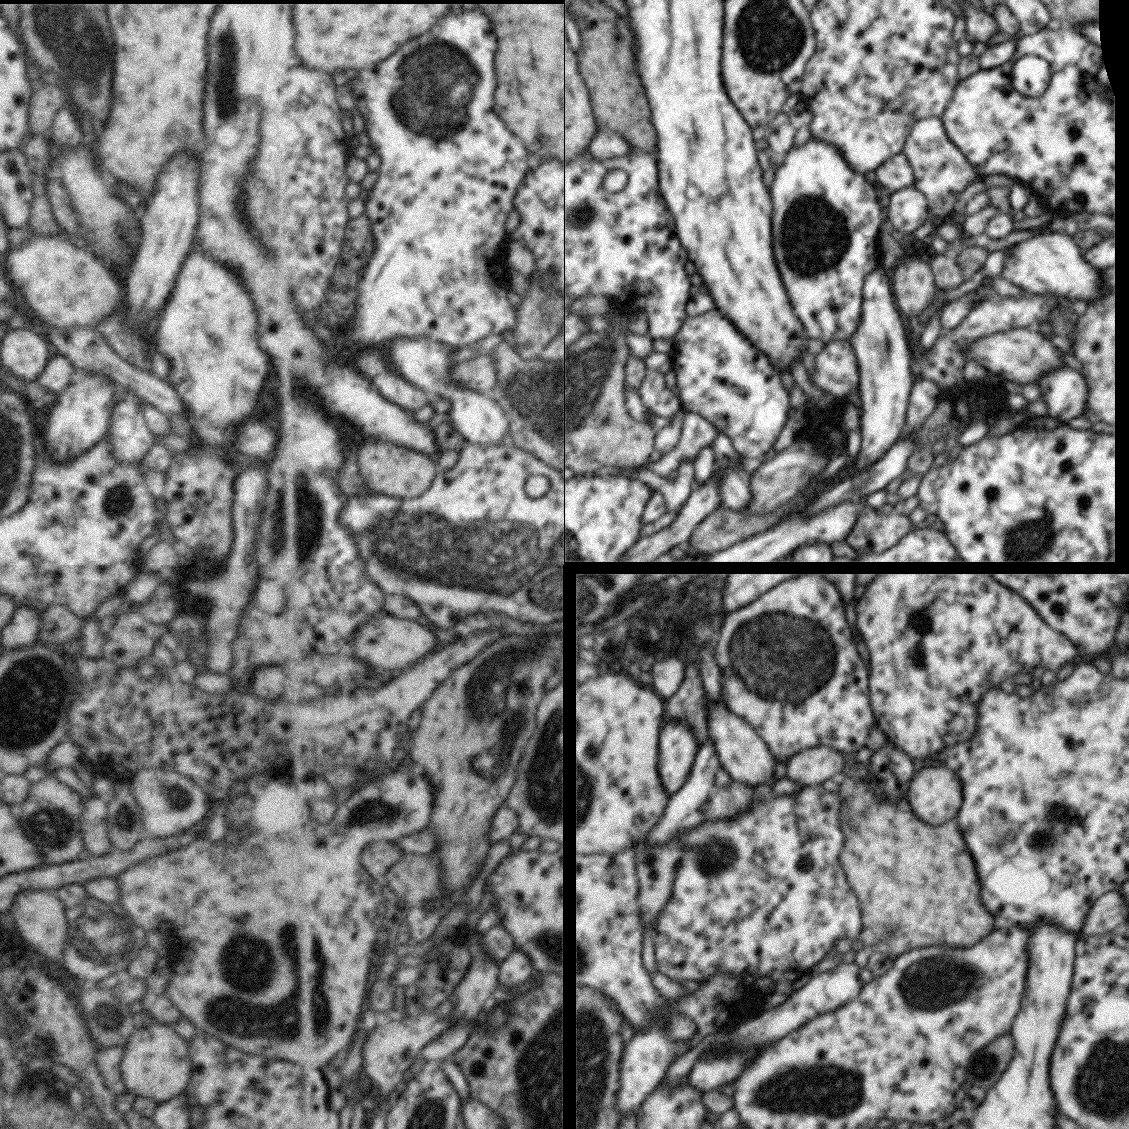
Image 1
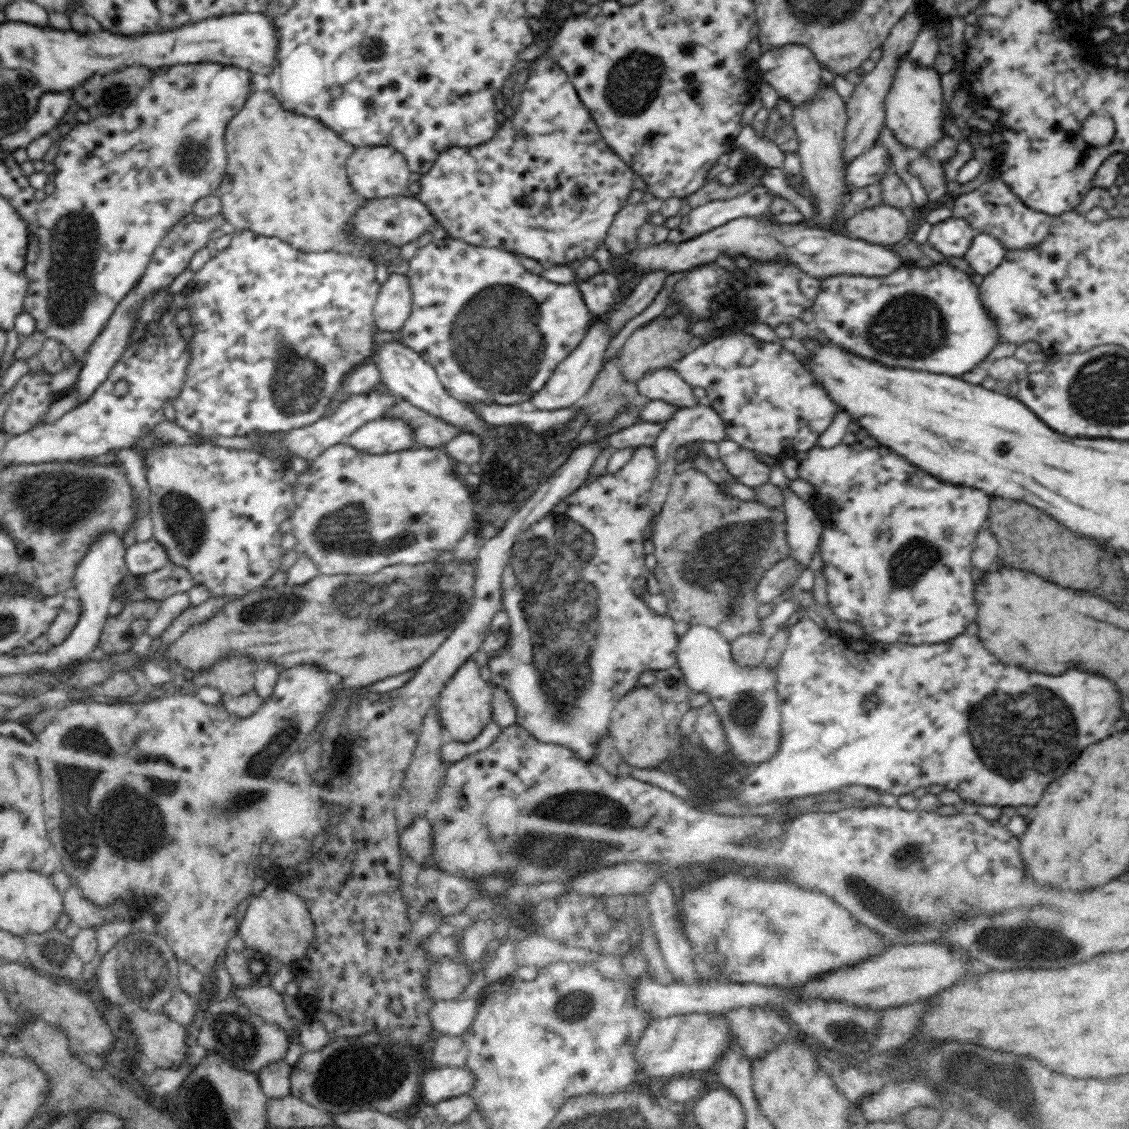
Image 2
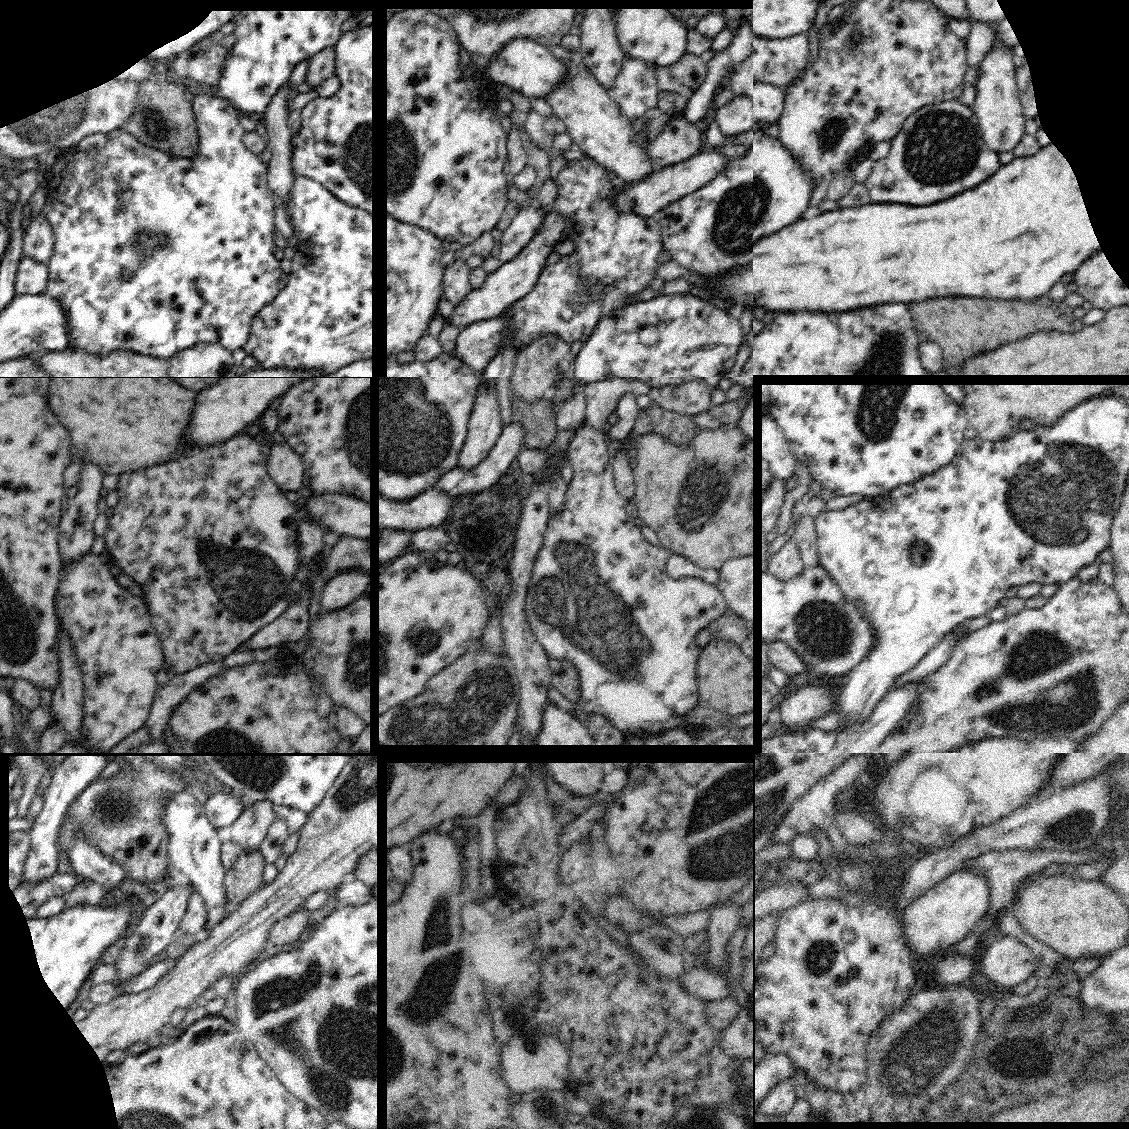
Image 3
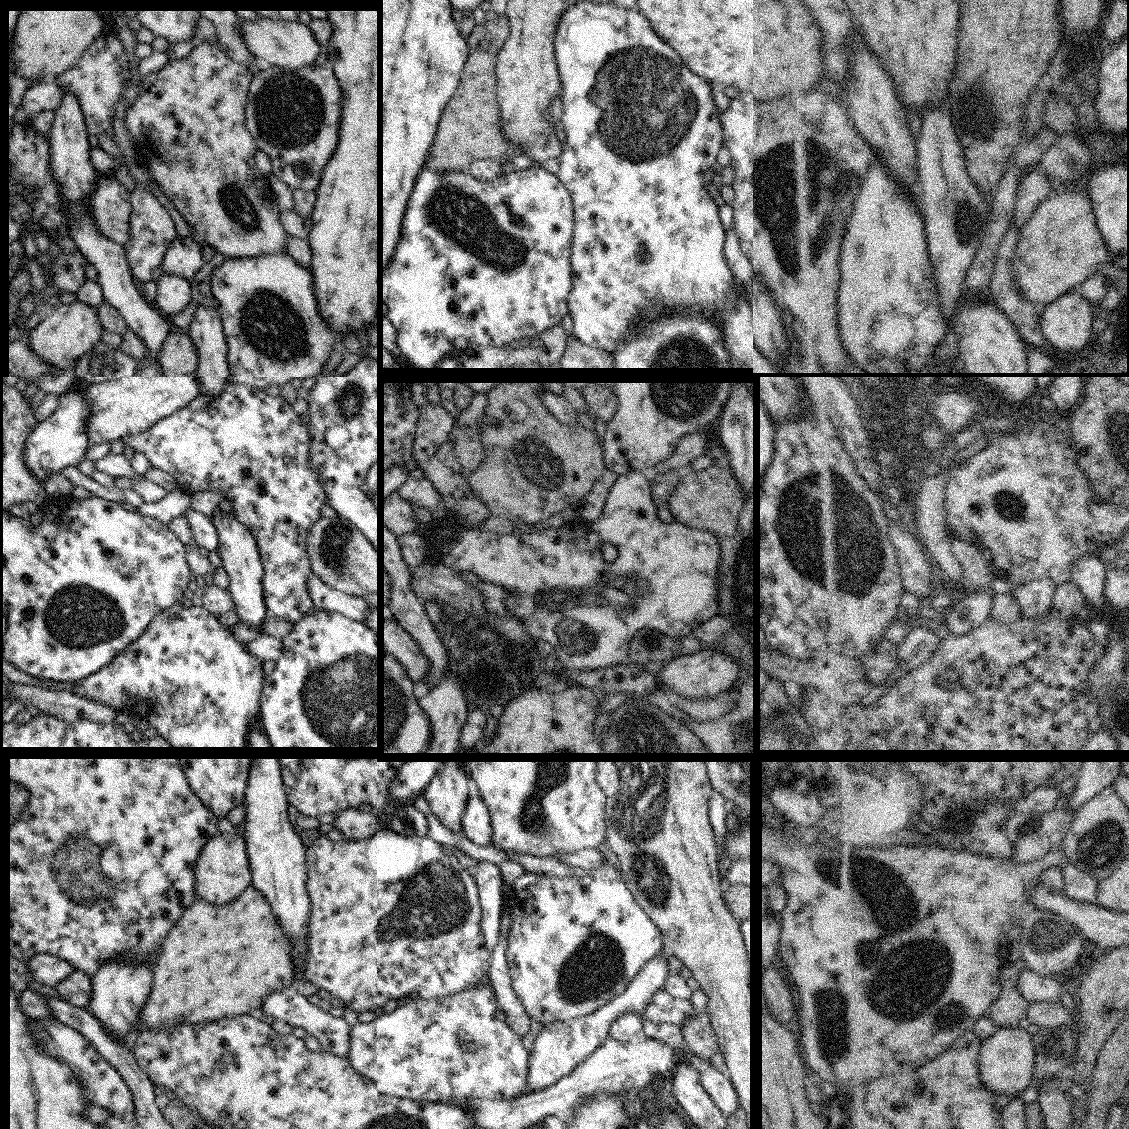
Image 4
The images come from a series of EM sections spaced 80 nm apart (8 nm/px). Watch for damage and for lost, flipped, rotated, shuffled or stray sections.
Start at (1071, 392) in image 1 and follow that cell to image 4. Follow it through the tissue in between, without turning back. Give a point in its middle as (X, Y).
(60, 442)

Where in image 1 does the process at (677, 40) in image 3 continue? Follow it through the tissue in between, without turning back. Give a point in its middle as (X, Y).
(1050, 264)

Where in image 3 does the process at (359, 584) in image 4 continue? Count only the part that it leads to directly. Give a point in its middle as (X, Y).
(544, 369)

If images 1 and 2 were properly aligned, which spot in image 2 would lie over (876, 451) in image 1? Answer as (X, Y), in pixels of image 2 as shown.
(706, 243)

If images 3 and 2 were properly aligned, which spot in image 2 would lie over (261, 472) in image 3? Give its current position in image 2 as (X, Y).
(367, 298)

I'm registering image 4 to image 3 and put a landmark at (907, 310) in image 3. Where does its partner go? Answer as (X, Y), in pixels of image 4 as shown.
(428, 179)

